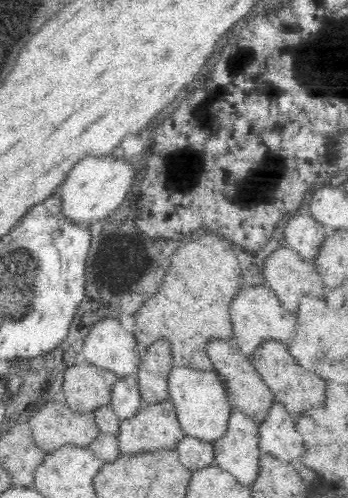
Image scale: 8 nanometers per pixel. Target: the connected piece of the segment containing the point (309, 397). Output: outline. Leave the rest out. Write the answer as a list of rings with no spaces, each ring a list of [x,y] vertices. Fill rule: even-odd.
[[[267,339],[259,347],[256,347],[248,357],[249,362],[260,373],[273,397],[277,398],[289,411],[307,411],[313,405],[319,405],[323,401],[323,391],[325,391],[325,379],[329,377],[319,377],[295,363],[295,359],[287,353],[287,347],[281,341]]]

